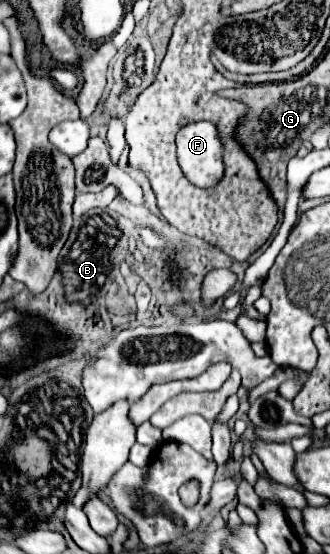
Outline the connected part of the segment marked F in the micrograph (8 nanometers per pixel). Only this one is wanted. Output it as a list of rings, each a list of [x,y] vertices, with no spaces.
[[[209,121],[189,123],[189,125],[181,127],[181,131],[177,133],[177,161],[179,161],[185,177],[201,189],[213,189],[223,179],[223,175],[225,175],[223,149],[225,147],[223,147],[223,141],[221,141],[221,135],[219,135],[215,123],[209,123]]]

